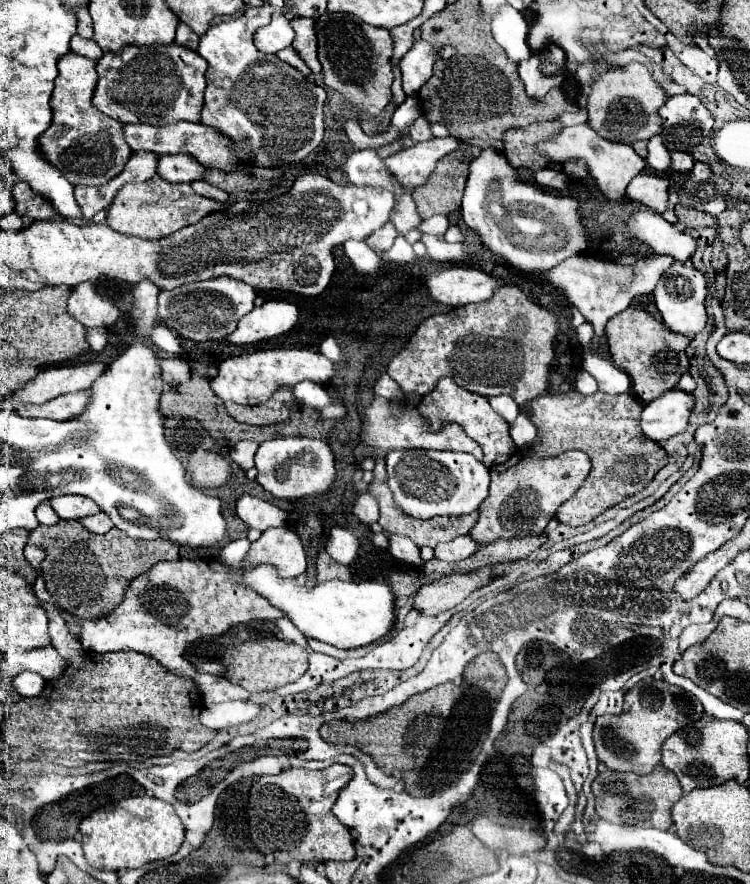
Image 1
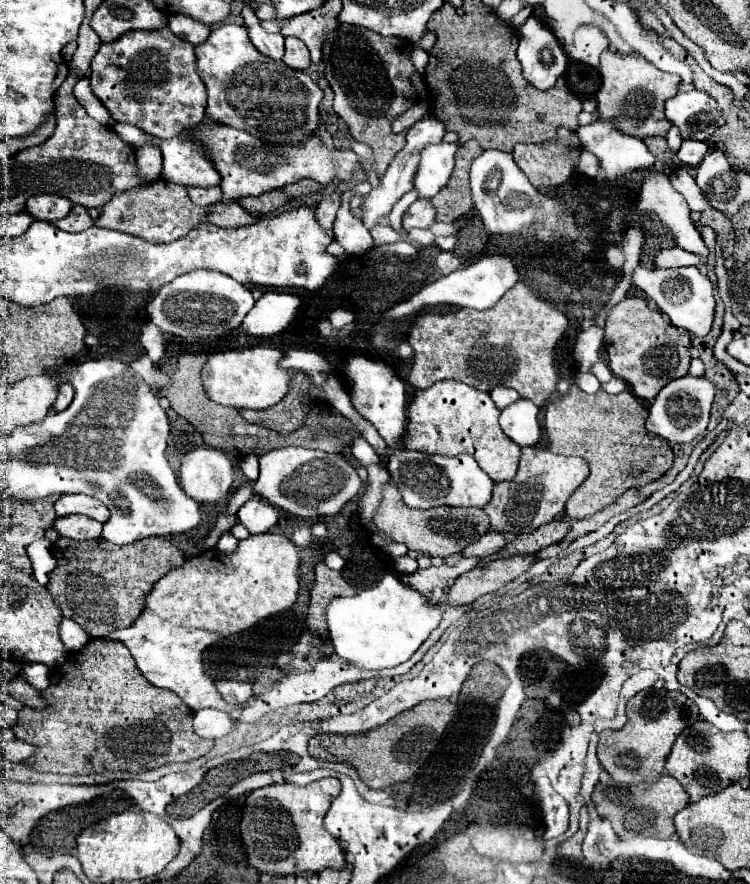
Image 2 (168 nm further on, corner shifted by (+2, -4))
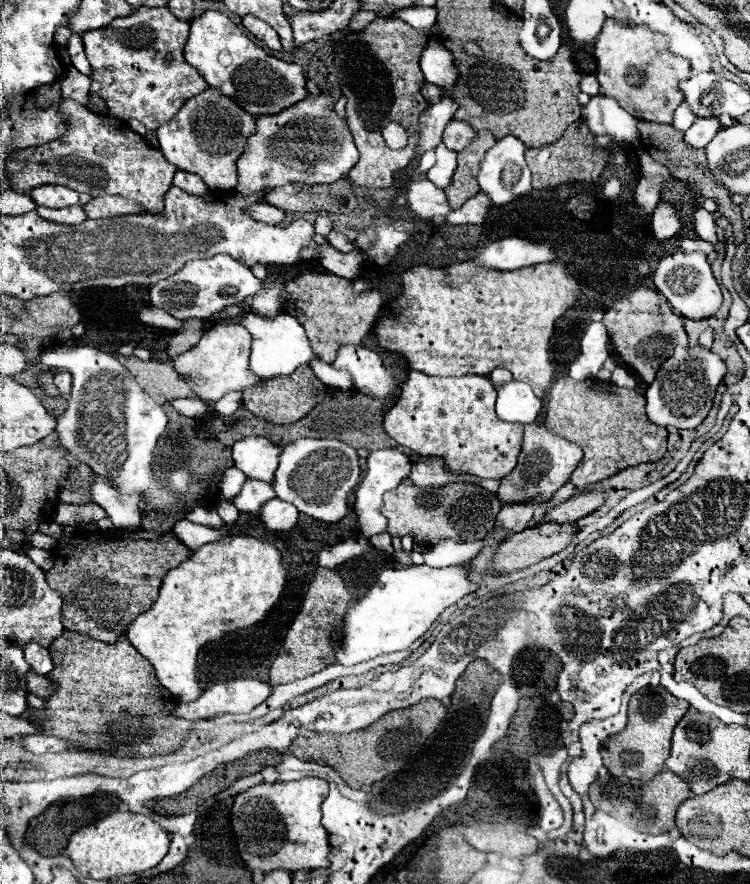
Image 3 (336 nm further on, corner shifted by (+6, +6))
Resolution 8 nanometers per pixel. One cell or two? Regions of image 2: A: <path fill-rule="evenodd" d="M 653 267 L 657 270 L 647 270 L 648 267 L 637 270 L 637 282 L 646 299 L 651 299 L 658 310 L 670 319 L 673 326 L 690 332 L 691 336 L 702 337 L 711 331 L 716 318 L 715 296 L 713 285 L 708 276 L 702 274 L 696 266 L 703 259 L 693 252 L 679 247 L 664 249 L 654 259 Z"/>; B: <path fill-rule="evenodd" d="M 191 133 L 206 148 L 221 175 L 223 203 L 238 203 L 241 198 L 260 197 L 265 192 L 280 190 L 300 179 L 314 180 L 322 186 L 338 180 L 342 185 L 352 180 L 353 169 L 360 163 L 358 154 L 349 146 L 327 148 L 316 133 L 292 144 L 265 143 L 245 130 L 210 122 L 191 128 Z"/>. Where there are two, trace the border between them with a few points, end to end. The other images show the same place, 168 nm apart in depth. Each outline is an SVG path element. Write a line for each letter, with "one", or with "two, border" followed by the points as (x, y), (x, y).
A: two, border (695, 267), (676, 267), (657, 268)
B: one

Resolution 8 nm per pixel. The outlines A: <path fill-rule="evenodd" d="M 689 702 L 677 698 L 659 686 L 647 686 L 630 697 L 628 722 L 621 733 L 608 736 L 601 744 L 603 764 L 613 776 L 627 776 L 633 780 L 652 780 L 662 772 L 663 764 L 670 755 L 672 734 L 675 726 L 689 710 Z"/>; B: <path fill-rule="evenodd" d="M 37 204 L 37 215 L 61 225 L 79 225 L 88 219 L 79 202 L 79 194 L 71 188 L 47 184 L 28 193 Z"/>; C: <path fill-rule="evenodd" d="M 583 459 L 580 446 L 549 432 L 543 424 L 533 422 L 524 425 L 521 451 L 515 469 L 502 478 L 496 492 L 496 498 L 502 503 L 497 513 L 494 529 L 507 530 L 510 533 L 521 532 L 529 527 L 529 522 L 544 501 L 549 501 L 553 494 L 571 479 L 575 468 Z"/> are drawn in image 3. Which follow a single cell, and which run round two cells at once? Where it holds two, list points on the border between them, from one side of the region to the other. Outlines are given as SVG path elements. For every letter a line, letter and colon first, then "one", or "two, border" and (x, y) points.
A: one
B: two, border (78, 203), (59, 208), (43, 205), (37, 206)
C: two, border (542, 502), (540, 500), (528, 500), (502, 505)

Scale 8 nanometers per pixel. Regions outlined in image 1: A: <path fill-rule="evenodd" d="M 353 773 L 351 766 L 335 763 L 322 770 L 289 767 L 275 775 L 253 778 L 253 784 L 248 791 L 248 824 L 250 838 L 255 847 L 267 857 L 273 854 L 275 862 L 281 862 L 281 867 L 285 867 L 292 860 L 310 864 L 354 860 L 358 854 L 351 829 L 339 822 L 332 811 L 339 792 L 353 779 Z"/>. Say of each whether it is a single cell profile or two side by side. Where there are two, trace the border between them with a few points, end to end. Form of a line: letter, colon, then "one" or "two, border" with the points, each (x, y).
A: one

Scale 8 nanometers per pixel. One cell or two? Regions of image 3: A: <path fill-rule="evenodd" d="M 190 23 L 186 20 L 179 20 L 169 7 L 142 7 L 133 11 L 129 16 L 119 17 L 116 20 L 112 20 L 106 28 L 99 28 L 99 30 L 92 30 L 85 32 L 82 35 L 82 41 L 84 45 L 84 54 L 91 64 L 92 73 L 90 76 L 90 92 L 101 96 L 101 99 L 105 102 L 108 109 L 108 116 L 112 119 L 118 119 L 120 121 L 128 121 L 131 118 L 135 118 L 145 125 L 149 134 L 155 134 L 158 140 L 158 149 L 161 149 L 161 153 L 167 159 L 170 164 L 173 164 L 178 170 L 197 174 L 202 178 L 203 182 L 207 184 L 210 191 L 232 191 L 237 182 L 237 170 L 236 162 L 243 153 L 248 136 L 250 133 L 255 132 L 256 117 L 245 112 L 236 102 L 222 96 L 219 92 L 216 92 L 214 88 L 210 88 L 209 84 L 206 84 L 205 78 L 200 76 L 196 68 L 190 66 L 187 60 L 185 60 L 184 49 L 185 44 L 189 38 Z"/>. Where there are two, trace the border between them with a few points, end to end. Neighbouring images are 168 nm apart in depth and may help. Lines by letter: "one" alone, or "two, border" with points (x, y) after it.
A: two, border (209, 88), (191, 97), (155, 133)

